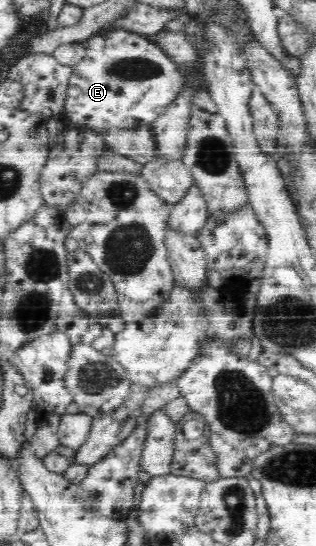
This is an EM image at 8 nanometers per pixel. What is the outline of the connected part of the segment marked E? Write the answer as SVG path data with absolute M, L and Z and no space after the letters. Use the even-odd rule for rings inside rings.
M121 27L108 28L83 42L86 47L85 57L77 65L72 66L73 75L69 81L65 113L71 119L71 125L109 131L109 129L134 129L148 126L157 120L185 90L189 88L189 80L181 74L177 62L165 53L161 46L151 42L146 36Z

